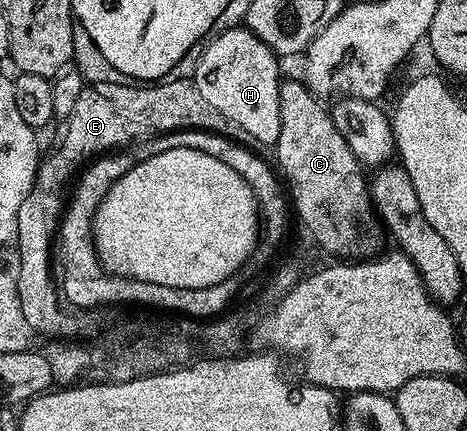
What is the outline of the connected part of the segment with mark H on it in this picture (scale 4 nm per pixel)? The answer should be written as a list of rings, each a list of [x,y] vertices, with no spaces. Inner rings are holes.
[[[239,27],[213,38],[205,46],[203,58],[193,78],[195,87],[208,99],[220,115],[240,123],[246,137],[255,137],[262,145],[277,146],[280,135],[280,76],[279,58],[254,33]]]

